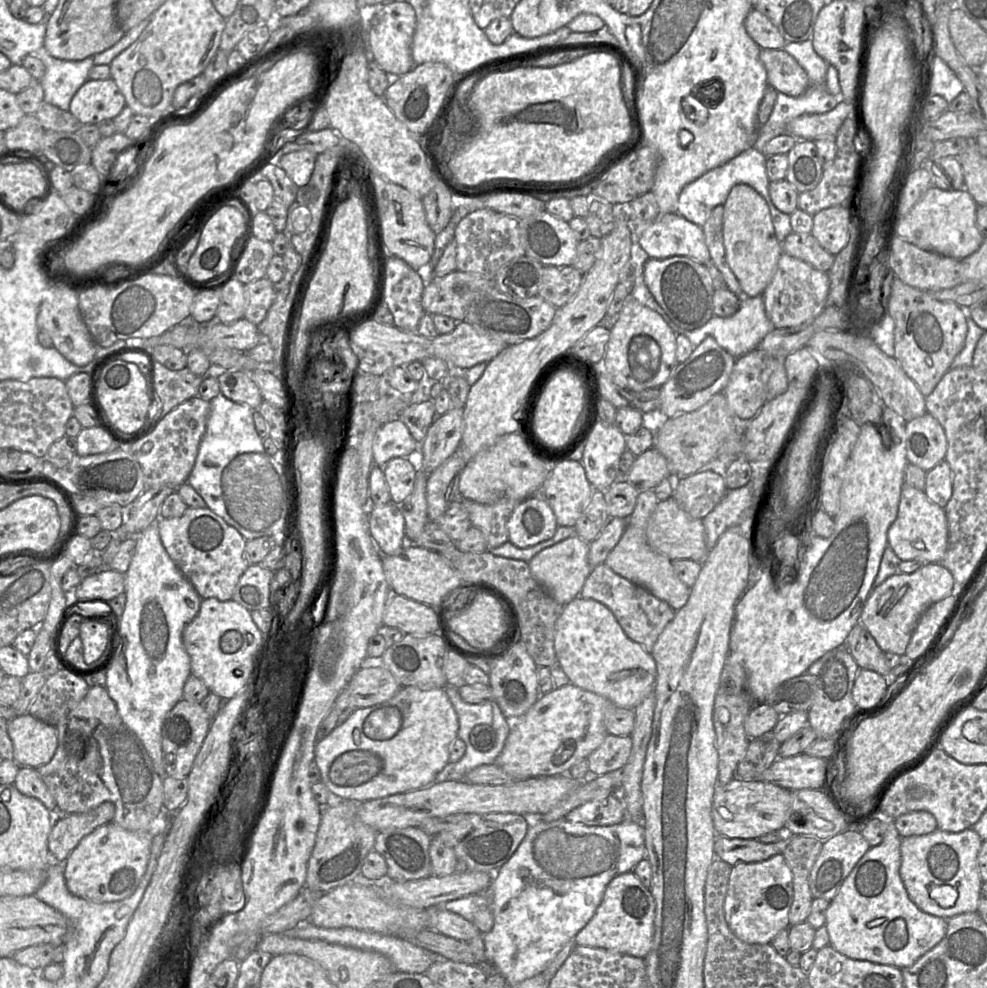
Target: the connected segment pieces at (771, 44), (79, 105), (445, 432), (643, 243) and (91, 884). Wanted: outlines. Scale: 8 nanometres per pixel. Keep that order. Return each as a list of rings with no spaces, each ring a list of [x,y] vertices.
[[[752,9],[744,24],[749,36],[763,50],[782,49],[786,44],[777,27],[758,10]]]
[[[111,77],[88,78],[73,95],[68,111],[82,124],[98,124],[114,119],[125,106],[125,98]]]
[[[450,408],[435,418],[424,441],[419,444],[424,472],[433,472],[455,453],[461,444],[463,429],[463,408]]]
[[[678,213],[661,215],[643,231],[639,244],[652,259],[685,256],[701,264],[712,262],[702,227]]]
[[[112,821],[85,836],[64,861],[69,892],[92,902],[113,902],[130,896],[145,874],[150,855],[150,832],[126,830]]]

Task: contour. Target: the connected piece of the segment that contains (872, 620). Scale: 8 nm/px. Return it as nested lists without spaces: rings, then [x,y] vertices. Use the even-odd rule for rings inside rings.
[[[941,563],[924,565],[910,574],[897,572],[873,588],[859,622],[865,626],[883,652],[903,655],[922,614],[934,603],[951,595],[953,588],[953,576]]]

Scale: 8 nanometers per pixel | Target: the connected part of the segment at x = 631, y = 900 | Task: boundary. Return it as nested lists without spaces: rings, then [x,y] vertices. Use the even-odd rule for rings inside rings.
[[[633,871],[626,872],[607,885],[594,915],[575,936],[575,943],[644,959],[653,944],[654,918],[655,901],[649,889]]]

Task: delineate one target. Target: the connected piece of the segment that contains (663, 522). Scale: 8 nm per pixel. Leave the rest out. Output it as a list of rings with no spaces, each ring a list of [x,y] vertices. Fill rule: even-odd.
[[[674,497],[659,501],[649,518],[646,537],[650,547],[667,556],[671,561],[689,559],[703,563],[709,553],[702,519],[696,519],[684,511]]]

